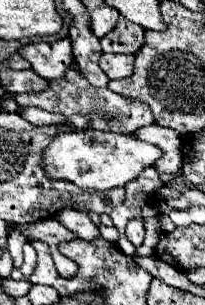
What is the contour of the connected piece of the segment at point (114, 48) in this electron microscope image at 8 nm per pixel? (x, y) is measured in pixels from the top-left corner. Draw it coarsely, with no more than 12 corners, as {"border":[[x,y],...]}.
{"border":[[119,17],[101,39],[105,53],[135,55],[145,29]]}

